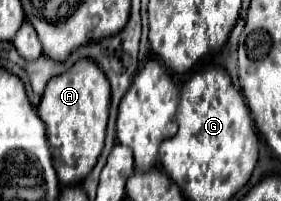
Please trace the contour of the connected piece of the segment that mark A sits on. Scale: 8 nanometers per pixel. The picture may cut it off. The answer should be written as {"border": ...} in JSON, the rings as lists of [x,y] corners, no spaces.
{"border":[[[79,59],[67,73],[51,77],[51,81],[47,83],[37,111],[47,125],[53,165],[63,185],[81,183],[97,163],[105,141],[109,99],[109,81],[105,73],[95,65],[95,61]]]}

